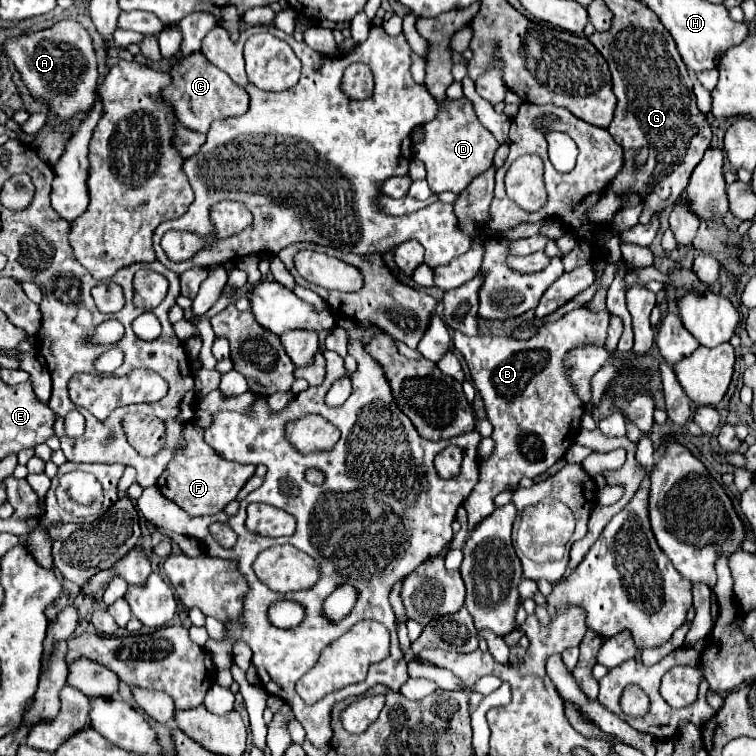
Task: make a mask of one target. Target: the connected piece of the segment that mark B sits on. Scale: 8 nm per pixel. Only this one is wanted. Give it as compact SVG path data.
M579 308L567 312L557 322L545 324L539 334L529 340L517 340L513 336L469 338L463 332L453 334L453 346L465 356L471 380L483 396L487 418L493 424L491 438L495 440L495 452L491 458L481 462L479 482L465 500L469 530L473 530L477 520L483 520L495 510L493 498L499 492L509 484L517 486L525 476L537 478L547 472L575 442L585 408L581 400L573 396L569 380L565 380L563 356L577 344L605 344L607 326L607 310L589 312L587 308Z

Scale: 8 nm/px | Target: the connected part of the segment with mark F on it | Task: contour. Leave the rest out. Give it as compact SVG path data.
M189 422L183 426L183 438L185 444L177 448L177 452L173 452L171 462L157 480L157 488L191 516L217 514L231 500L237 498L239 490L255 474L255 466L243 466L239 462L225 460L215 448L205 442L203 428L197 422Z

